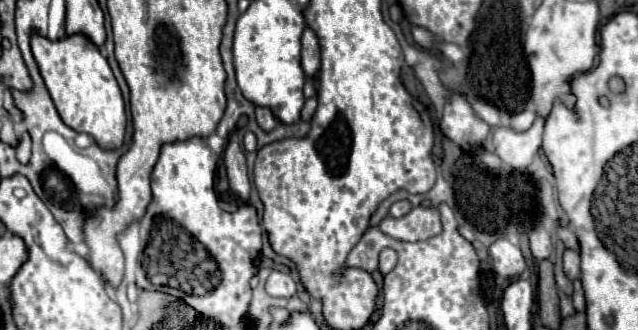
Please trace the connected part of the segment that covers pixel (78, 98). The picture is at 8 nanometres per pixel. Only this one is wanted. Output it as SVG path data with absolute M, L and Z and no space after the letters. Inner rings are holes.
M34 34L32 52L62 122L76 132L86 132L104 150L120 148L126 134L126 108L120 86L100 50L80 34L58 42Z

